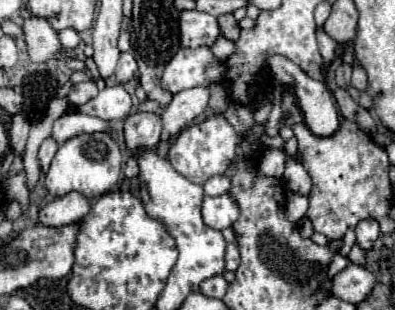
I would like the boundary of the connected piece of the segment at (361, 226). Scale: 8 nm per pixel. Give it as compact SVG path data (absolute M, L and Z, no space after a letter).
M360 221L355 229L356 243L363 249L369 251L379 237L379 225L371 221Z

